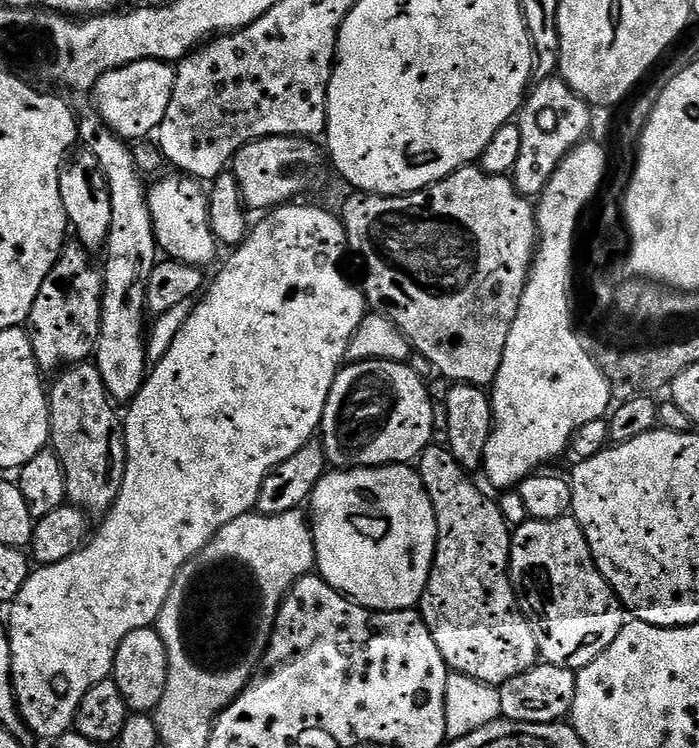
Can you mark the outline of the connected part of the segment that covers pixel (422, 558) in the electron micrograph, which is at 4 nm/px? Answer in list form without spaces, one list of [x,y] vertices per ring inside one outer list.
[[[384,464],[380,468],[329,470],[312,492],[311,508],[315,571],[327,584],[374,612],[400,612],[403,608],[415,609],[419,605],[436,557],[438,522],[430,494],[426,494],[422,478],[415,467]]]

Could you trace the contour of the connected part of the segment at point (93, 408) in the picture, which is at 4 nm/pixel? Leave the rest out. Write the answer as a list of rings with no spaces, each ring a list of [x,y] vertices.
[[[95,363],[71,365],[63,369],[55,380],[53,386],[51,383],[48,398],[52,431],[50,447],[58,454],[64,467],[68,500],[85,513],[107,513],[120,496],[128,461],[124,426],[121,417],[116,417],[117,405],[109,396]]]

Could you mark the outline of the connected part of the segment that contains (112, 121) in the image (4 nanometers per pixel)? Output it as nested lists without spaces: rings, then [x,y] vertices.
[[[139,60],[121,68],[111,68],[96,83],[95,115],[125,142],[151,137],[160,127],[162,118],[166,118],[166,106],[170,106],[170,94],[174,94],[175,77],[175,67],[163,60]]]

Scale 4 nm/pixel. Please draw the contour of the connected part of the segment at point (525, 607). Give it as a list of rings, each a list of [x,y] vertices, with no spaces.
[[[571,515],[563,516],[557,520],[533,520],[530,518],[526,523],[519,525],[512,534],[508,577],[512,579],[512,589],[516,592],[516,600],[520,604],[520,611],[532,623],[534,638],[538,642],[538,650],[540,651],[539,659],[545,664],[553,664],[554,666],[562,666],[573,670],[585,668],[587,664],[594,662],[594,658],[598,658],[598,654],[602,654],[602,650],[606,650],[606,646],[610,646],[610,642],[614,642],[614,638],[618,638],[618,634],[625,626],[626,609],[616,597],[612,587],[606,582],[606,578],[598,570],[590,546],[584,537],[584,532],[580,529],[580,523]]]

